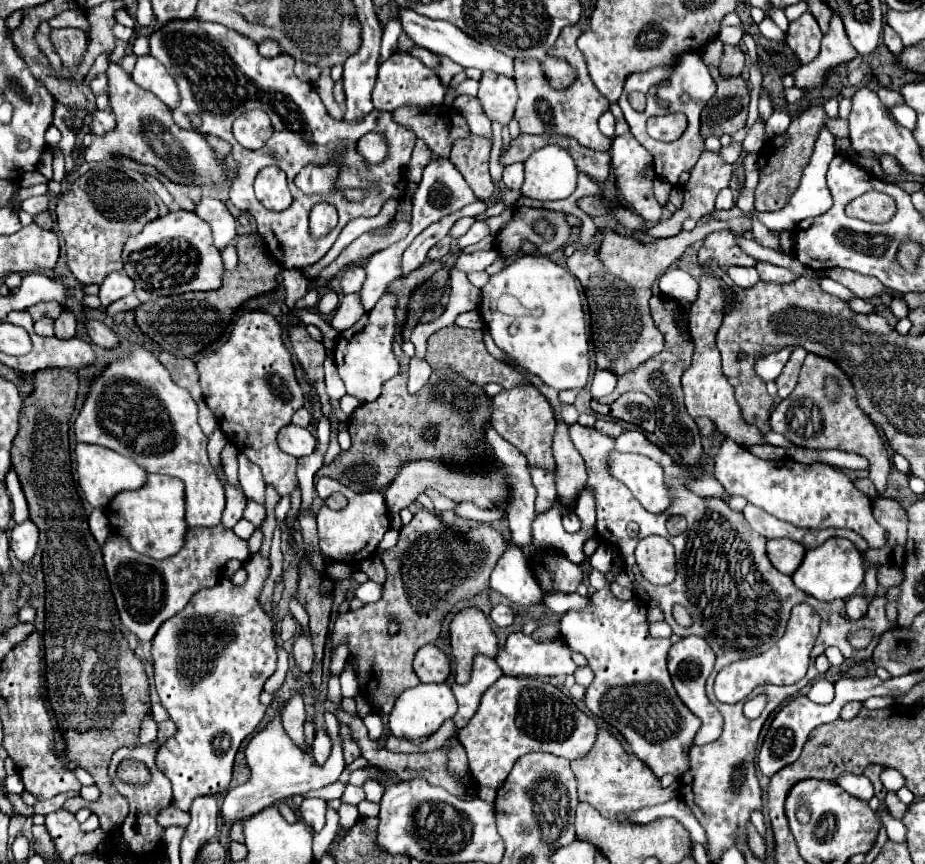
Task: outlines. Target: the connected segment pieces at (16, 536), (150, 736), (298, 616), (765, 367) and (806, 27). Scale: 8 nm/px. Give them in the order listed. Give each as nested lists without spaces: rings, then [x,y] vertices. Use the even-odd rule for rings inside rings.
[[[32,521],[16,525],[10,533],[10,547],[20,561],[30,561],[38,547],[38,527]]]
[[[148,715],[148,717],[144,719],[144,723],[142,723],[142,731],[140,731],[140,735],[138,735],[138,739],[136,739],[136,743],[134,743],[132,747],[142,747],[142,745],[152,743],[152,741],[156,739],[156,733],[158,733],[158,727],[156,727],[152,715]]]
[[[296,597],[290,599],[290,613],[292,613],[292,617],[298,621],[298,625],[302,629],[308,627],[308,613],[306,613],[306,609],[300,605],[300,601]]]
[[[786,347],[786,349],[782,349],[782,351],[778,351],[778,353],[772,353],[770,357],[758,359],[758,363],[756,363],[756,373],[758,373],[764,381],[774,381],[774,379],[780,375],[780,371],[784,369],[784,365],[788,363],[790,355],[792,355],[792,349]]]
[[[806,11],[800,19],[790,23],[790,49],[802,63],[810,63],[820,53],[820,27],[816,19]]]

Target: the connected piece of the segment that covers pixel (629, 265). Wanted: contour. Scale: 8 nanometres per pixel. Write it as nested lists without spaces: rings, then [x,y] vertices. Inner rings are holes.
[[[706,215],[692,231],[680,231],[680,235],[676,237],[656,239],[648,245],[642,245],[628,235],[618,235],[604,229],[604,243],[598,255],[590,247],[588,251],[578,249],[572,257],[568,257],[568,269],[580,279],[590,303],[598,369],[610,369],[618,371],[618,375],[624,375],[632,367],[638,367],[640,363],[662,351],[664,337],[654,327],[654,321],[650,317],[648,301],[652,297],[652,285],[662,273],[666,273],[666,269],[684,253],[688,245],[702,241],[708,233],[718,229],[732,229],[734,233],[744,235],[752,229],[752,221],[748,217],[720,221],[712,215]]]

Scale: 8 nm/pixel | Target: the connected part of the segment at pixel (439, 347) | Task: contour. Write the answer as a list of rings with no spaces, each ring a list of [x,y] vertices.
[[[456,324],[450,327],[444,327],[440,331],[436,331],[434,335],[430,335],[428,339],[428,351],[426,351],[426,359],[432,367],[452,367],[456,373],[464,375],[466,379],[470,379],[472,383],[500,383],[504,389],[514,389],[520,385],[528,385],[530,379],[526,379],[520,371],[516,371],[514,367],[494,359],[484,341],[482,341],[482,331],[474,331],[474,329],[462,329]]]

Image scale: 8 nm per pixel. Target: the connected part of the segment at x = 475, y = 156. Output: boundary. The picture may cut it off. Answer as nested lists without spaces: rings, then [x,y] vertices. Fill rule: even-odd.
[[[476,135],[464,139],[464,143],[456,143],[456,151],[452,151],[450,159],[480,201],[488,201],[494,195],[494,183],[488,173],[488,159],[490,143],[488,139],[478,139]]]

